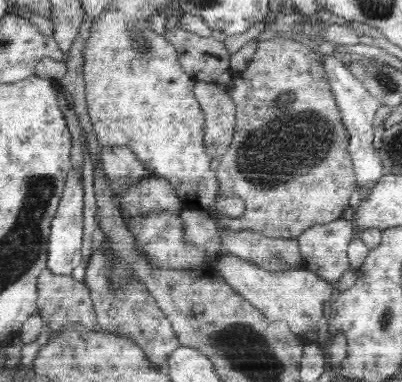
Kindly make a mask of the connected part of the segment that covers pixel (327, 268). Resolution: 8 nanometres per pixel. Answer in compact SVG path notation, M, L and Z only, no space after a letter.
M343 218L308 228L298 238L304 269L336 285L350 270L347 248L355 236L351 220Z

